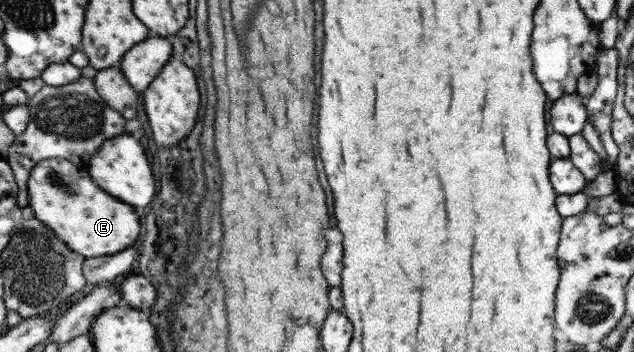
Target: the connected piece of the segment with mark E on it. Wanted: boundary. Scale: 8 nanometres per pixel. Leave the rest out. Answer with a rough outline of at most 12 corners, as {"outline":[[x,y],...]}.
{"outline":[[44,159],[29,206],[83,258],[119,254],[143,233],[137,209],[87,167]]}

